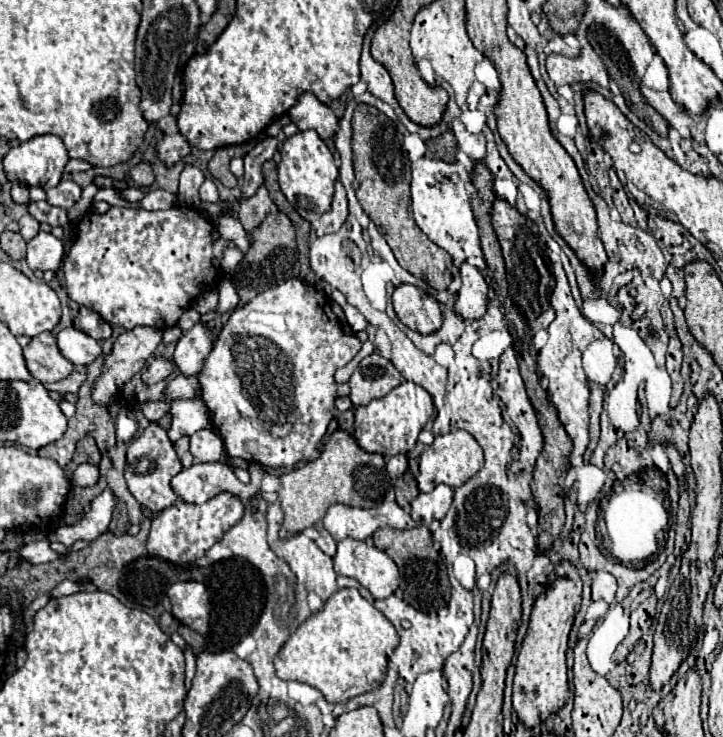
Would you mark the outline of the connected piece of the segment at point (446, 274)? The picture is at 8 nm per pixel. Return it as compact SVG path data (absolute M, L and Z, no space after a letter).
M358 104L352 118L352 150L356 170L356 198L376 228L386 236L398 264L414 276L422 276L434 290L448 288L452 280L450 256L436 246L412 220L410 206L410 160L402 148L394 122L376 106Z

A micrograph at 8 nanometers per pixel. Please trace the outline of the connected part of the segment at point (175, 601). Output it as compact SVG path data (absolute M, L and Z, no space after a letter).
M176 582L168 588L172 604L172 616L188 628L206 634L210 618L210 600L204 584L200 582Z

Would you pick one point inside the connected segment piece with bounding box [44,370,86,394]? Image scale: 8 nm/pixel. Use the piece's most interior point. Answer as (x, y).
(71, 383)

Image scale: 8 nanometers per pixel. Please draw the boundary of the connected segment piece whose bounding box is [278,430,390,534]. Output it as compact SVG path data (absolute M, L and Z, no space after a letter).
M336 430L328 438L324 448L326 450L320 454L318 460L280 476L278 500L284 512L282 526L288 534L298 534L304 528L314 526L318 520L324 518L328 506L338 502L358 508L374 508L384 500L390 488L390 476L386 476L382 454L362 450L348 432Z

